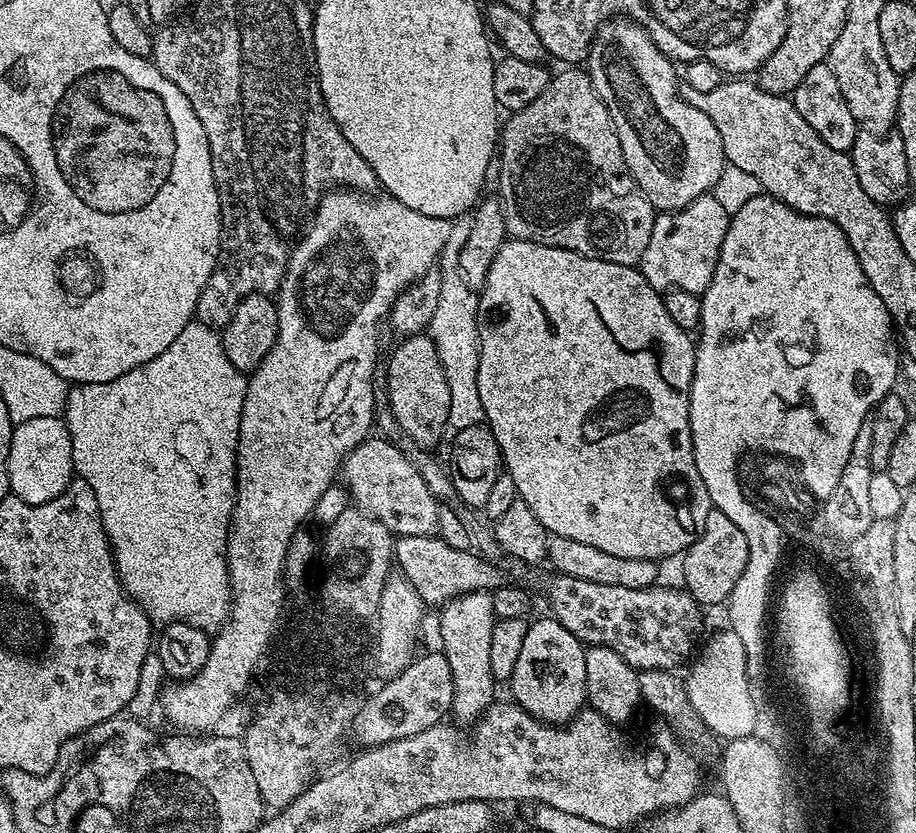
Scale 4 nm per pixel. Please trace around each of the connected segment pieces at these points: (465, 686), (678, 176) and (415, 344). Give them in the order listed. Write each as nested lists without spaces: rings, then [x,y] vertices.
[[[491,591],[467,592],[449,600],[439,612],[441,644],[439,647],[446,662],[450,662],[450,674],[454,678],[451,715],[457,721],[472,722],[494,702],[492,696],[494,681],[490,670],[490,638],[497,618],[492,605],[492,593]]]
[[[623,14],[613,15],[597,28],[586,61],[588,77],[608,107],[618,142],[622,142],[626,166],[636,179],[636,185],[644,191],[644,197],[660,212],[675,212],[677,208],[684,208],[700,196],[709,195],[726,165],[718,126],[714,126],[714,122],[702,114],[702,110],[690,106],[690,102],[680,97],[677,77],[675,80],[668,76],[672,67],[673,61],[662,50],[658,50],[645,28]]]
[[[405,336],[399,342],[388,360],[388,405],[405,436],[425,445],[432,444],[442,439],[448,428],[450,386],[446,386],[446,374],[431,336]]]

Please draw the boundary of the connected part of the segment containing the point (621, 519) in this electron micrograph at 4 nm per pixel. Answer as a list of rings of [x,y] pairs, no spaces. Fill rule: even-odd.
[[[505,239],[503,246],[498,250],[494,262],[488,271],[488,277],[484,283],[480,297],[480,357],[478,358],[478,395],[482,397],[482,410],[486,426],[494,434],[494,438],[500,447],[502,464],[514,478],[516,495],[530,510],[534,510],[534,518],[542,522],[544,529],[554,536],[562,538],[574,538],[574,542],[586,542],[586,546],[598,546],[598,550],[606,550],[606,554],[614,554],[614,558],[642,558],[643,560],[663,561],[663,556],[676,556],[687,552],[688,548],[702,534],[706,526],[706,514],[713,512],[712,499],[706,490],[706,482],[702,482],[702,474],[698,474],[698,466],[694,462],[694,446],[692,445],[692,431],[688,421],[688,406],[692,394],[692,375],[696,365],[696,346],[693,337],[677,326],[670,314],[666,314],[664,297],[657,289],[651,288],[646,278],[640,272],[639,267],[631,264],[615,264],[605,260],[591,260],[580,252],[571,252],[565,248],[555,248],[545,244],[535,244],[529,240]]]

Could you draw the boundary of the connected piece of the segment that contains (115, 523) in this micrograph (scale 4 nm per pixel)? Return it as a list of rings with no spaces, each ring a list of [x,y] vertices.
[[[199,322],[187,324],[182,334],[178,334],[178,338],[174,338],[174,342],[170,342],[170,346],[166,346],[158,358],[150,358],[150,362],[142,367],[130,370],[110,382],[78,384],[68,389],[68,404],[64,407],[62,419],[72,439],[72,467],[75,475],[85,480],[90,490],[94,490],[94,498],[98,498],[98,510],[112,546],[112,555],[116,557],[120,583],[143,608],[149,620],[157,625],[163,626],[177,620],[195,628],[216,630],[228,618],[228,610],[232,607],[232,587],[228,581],[228,530],[232,526],[232,507],[236,504],[236,443],[240,437],[240,419],[247,389],[248,376],[239,372],[230,358],[226,358],[221,333]]]

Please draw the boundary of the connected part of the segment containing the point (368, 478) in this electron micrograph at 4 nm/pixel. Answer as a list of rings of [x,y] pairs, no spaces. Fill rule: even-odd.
[[[383,438],[364,440],[344,457],[342,480],[343,476],[351,503],[367,516],[380,520],[397,537],[430,536],[437,531],[441,505],[422,482],[414,462],[398,450],[395,442]]]

